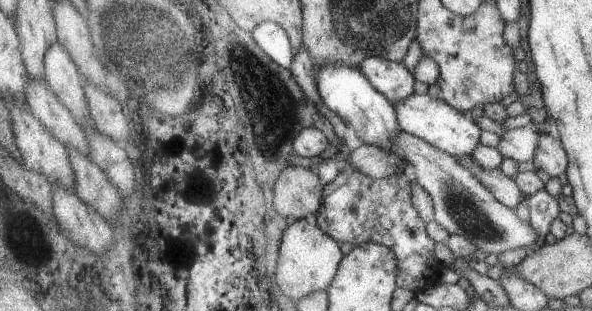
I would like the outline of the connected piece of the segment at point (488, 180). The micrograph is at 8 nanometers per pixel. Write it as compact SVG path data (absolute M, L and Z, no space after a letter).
M472 155L467 157L459 157L461 165L465 165L467 169L473 171L473 175L494 193L494 196L501 202L515 210L523 203L526 193L521 191L519 184L511 177L507 177L501 172L501 169L483 169L477 165Z

